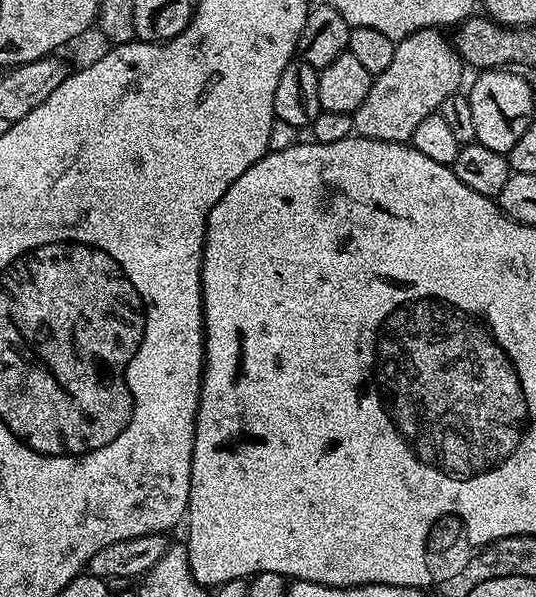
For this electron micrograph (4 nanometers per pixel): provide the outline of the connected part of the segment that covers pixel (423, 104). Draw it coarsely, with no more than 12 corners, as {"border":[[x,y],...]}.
{"border":[[448,34],[397,42],[357,107],[355,133],[410,142],[460,92]]}

